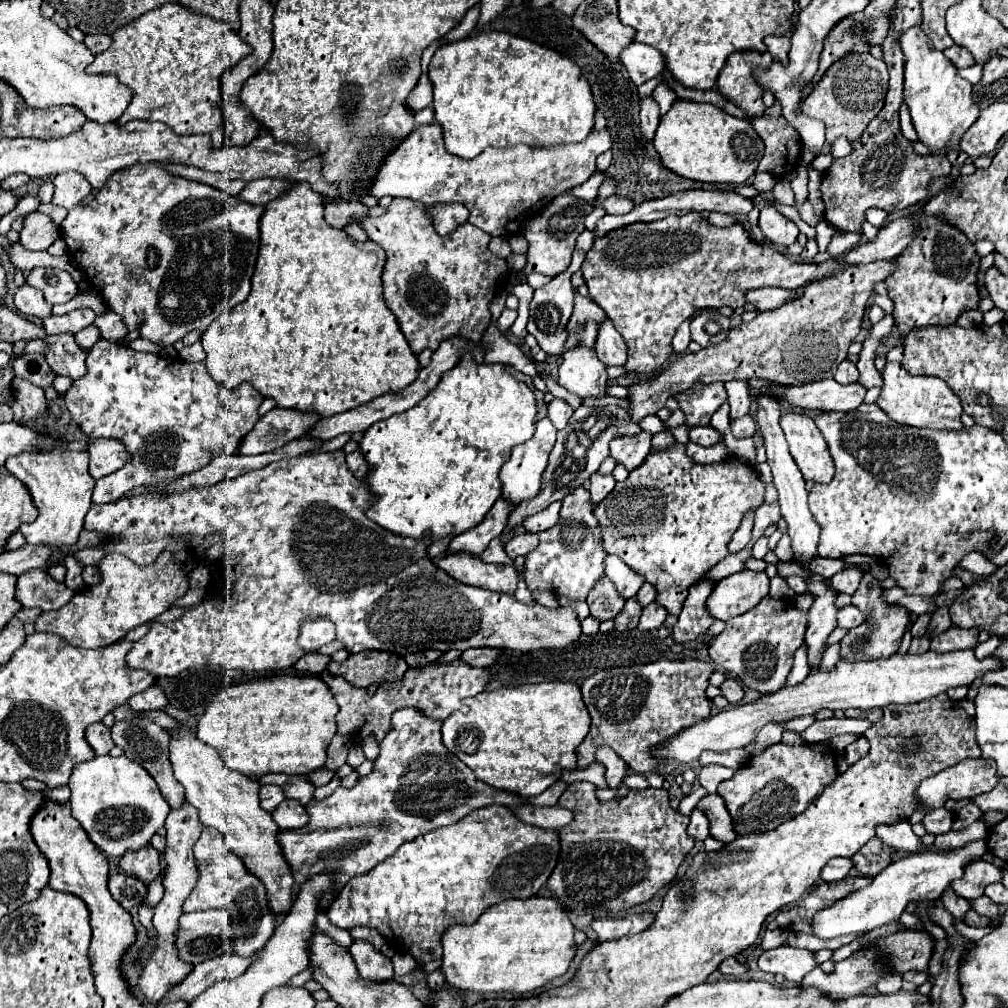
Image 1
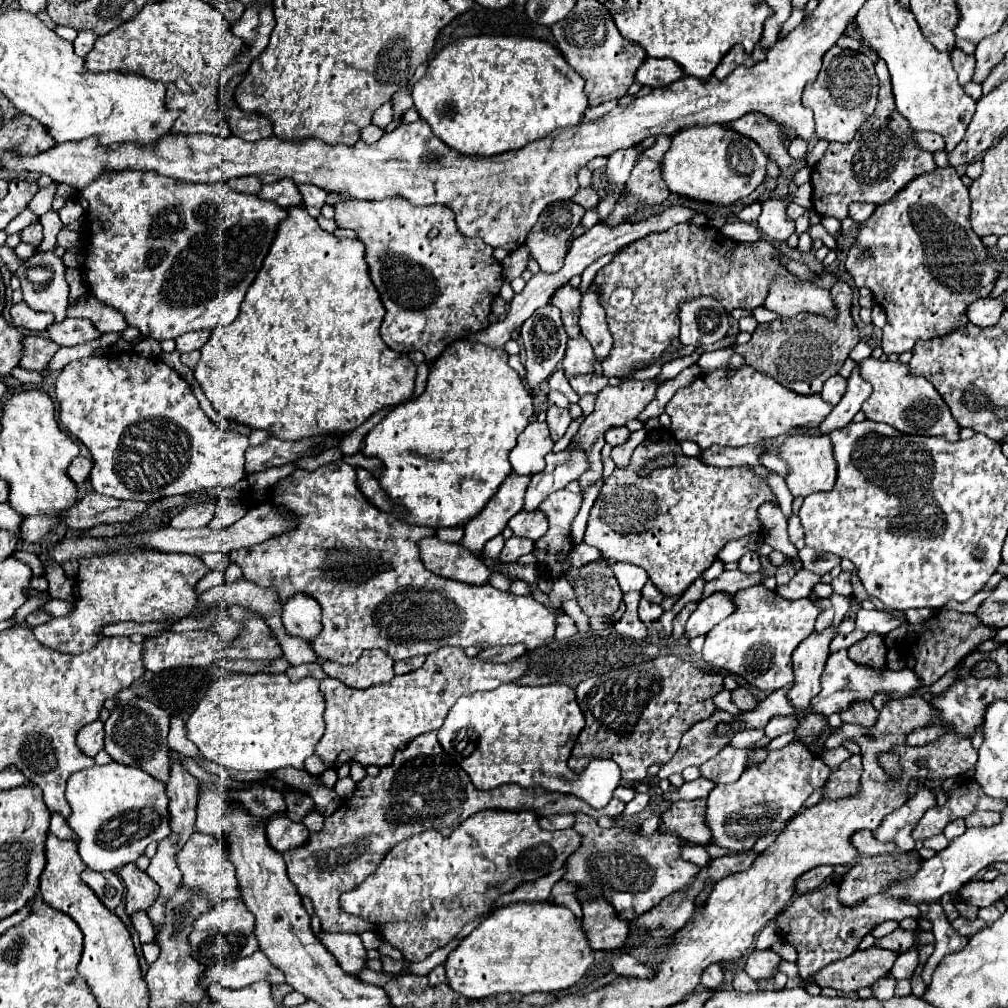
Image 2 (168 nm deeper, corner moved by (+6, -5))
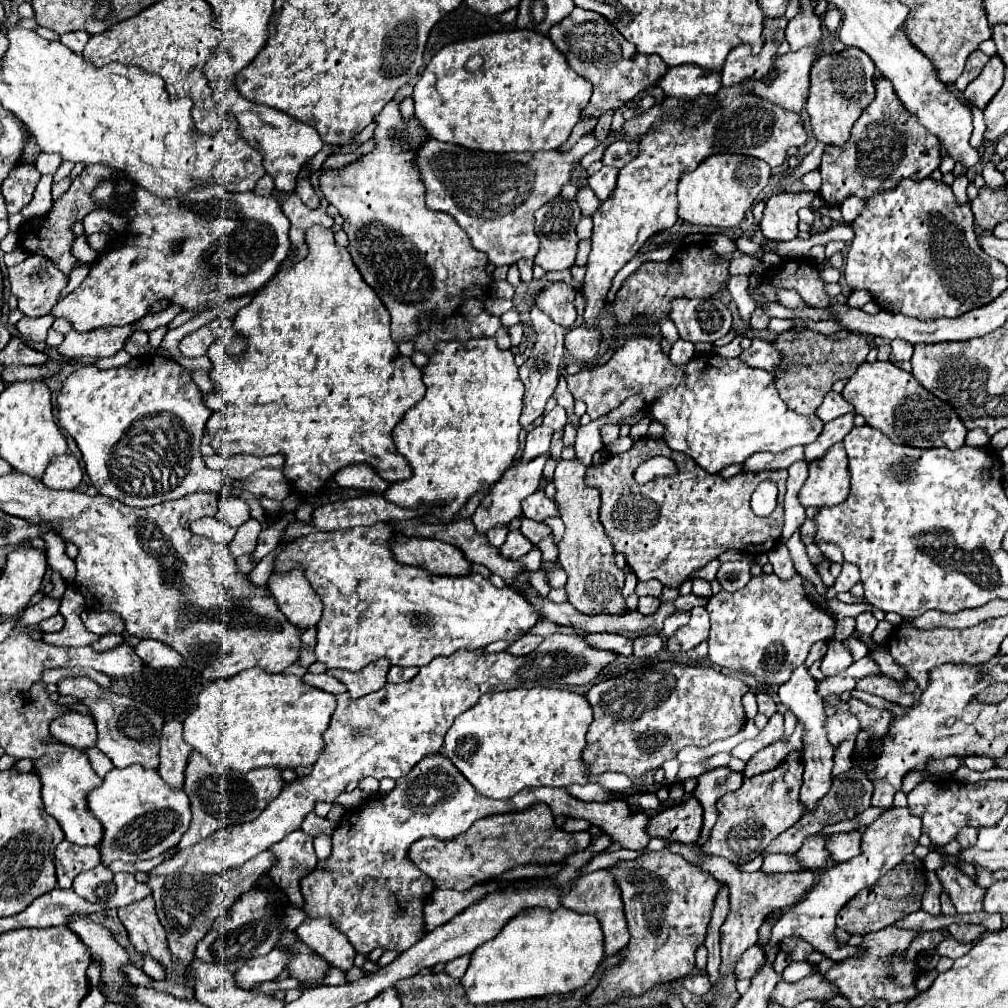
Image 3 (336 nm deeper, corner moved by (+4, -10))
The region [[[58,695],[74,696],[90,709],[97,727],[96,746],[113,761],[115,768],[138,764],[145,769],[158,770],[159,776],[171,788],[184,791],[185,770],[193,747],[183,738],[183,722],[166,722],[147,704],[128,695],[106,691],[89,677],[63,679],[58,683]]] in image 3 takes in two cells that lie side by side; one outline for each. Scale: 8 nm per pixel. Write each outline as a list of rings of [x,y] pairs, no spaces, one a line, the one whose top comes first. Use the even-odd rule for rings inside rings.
[[[89,677],[65,678],[58,683],[58,695],[74,696],[90,709],[90,715],[97,727],[96,746],[105,753],[115,768],[129,767],[134,764],[149,770],[158,770],[160,766],[160,738],[164,730],[164,721],[155,710],[140,700],[128,695],[104,690]]]
[[[167,721],[160,738],[158,774],[174,790],[184,791],[185,770],[193,747],[183,738],[183,722]]]

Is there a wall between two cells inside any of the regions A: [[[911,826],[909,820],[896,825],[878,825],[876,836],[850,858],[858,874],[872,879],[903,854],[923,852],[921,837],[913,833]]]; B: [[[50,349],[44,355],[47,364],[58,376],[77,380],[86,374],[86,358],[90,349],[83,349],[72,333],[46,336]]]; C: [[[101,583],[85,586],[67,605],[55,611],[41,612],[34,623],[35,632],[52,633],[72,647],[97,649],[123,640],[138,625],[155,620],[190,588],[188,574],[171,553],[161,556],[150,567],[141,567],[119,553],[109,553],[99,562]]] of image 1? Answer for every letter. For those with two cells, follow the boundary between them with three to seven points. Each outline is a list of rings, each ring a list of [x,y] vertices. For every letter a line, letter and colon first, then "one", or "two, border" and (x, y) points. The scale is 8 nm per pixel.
A: two, border (876, 836), (890, 846), (903, 853)
B: one
C: one

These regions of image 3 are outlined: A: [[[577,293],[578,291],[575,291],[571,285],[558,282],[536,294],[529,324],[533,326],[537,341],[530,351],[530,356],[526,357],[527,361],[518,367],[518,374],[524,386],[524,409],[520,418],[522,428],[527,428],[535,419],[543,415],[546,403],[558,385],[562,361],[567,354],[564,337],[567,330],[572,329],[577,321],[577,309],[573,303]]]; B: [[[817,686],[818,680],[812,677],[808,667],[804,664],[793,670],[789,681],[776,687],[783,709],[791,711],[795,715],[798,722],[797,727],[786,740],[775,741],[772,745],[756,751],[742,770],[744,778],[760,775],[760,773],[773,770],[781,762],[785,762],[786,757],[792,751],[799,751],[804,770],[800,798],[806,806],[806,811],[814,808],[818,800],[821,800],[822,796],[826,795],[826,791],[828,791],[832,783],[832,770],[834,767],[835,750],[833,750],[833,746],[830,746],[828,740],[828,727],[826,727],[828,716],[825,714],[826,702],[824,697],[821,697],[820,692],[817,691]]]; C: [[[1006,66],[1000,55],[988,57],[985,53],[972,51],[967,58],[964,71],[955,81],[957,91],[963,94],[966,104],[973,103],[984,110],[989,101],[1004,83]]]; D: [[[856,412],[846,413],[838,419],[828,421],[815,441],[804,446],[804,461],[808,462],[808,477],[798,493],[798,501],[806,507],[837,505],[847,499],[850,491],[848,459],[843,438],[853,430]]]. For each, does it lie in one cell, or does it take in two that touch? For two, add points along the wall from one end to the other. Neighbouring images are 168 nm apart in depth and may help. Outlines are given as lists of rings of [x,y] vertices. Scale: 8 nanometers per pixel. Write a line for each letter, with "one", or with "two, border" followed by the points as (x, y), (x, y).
A: two, border (534, 306), (538, 306), (566, 330)
B: two, border (798, 724), (801, 726), (801, 754)
C: two, border (989, 57), (978, 75), (964, 89), (963, 93)
D: two, border (841, 442), (833, 444), (818, 458), (808, 462)

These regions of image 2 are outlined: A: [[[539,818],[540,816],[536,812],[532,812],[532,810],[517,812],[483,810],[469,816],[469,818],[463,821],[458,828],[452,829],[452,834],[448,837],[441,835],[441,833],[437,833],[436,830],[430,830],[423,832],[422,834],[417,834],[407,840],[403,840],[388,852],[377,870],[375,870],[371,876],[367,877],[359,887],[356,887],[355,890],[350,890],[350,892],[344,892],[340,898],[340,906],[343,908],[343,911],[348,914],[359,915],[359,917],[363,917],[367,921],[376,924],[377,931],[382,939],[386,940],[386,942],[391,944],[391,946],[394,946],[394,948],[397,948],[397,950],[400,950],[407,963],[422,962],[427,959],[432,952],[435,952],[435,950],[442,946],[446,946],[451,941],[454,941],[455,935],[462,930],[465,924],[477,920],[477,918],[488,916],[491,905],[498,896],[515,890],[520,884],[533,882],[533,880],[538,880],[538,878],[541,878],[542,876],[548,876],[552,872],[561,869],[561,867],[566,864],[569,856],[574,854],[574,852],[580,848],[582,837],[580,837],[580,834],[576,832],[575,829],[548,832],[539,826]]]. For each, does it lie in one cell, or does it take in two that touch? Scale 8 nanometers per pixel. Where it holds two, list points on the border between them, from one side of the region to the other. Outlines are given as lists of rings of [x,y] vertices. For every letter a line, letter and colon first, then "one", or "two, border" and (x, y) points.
A: one

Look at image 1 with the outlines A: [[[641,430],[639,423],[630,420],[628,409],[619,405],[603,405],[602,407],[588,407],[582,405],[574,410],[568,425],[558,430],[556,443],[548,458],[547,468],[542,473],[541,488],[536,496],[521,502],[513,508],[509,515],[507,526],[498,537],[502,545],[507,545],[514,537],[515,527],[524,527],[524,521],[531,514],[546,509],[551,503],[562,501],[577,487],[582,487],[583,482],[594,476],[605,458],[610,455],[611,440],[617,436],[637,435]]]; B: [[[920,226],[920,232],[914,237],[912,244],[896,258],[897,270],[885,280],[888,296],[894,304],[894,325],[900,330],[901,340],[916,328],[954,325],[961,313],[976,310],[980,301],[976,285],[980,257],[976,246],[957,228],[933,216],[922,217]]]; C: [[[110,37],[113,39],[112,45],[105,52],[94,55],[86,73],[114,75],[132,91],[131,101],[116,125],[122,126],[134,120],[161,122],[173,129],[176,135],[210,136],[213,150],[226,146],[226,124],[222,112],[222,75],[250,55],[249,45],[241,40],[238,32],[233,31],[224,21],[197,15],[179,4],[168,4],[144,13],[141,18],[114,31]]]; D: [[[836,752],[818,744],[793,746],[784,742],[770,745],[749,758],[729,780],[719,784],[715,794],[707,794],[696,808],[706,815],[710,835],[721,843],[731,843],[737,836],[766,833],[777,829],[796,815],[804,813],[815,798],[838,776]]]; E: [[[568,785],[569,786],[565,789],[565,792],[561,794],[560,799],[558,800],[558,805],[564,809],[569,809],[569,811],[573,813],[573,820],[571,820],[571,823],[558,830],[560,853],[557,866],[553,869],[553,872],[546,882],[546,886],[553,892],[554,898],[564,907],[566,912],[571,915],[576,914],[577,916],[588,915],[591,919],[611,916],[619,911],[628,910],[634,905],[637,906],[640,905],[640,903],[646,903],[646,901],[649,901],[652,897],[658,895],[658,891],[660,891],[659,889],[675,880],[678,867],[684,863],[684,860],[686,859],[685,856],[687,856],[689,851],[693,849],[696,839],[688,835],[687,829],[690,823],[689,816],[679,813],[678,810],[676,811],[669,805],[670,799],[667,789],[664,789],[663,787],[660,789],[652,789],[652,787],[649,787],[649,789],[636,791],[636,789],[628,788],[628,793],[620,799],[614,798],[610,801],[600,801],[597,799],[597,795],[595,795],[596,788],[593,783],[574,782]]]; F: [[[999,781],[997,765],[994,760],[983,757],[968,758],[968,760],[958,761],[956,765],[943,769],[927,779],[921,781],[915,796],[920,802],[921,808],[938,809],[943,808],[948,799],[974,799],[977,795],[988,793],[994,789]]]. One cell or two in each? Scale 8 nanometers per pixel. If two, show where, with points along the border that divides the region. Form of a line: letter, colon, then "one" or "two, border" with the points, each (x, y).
A: one
B: one
C: one
D: two, border (716, 793), (724, 801), (725, 808), (732, 819), (733, 830), (738, 835)
E: one
F: one

